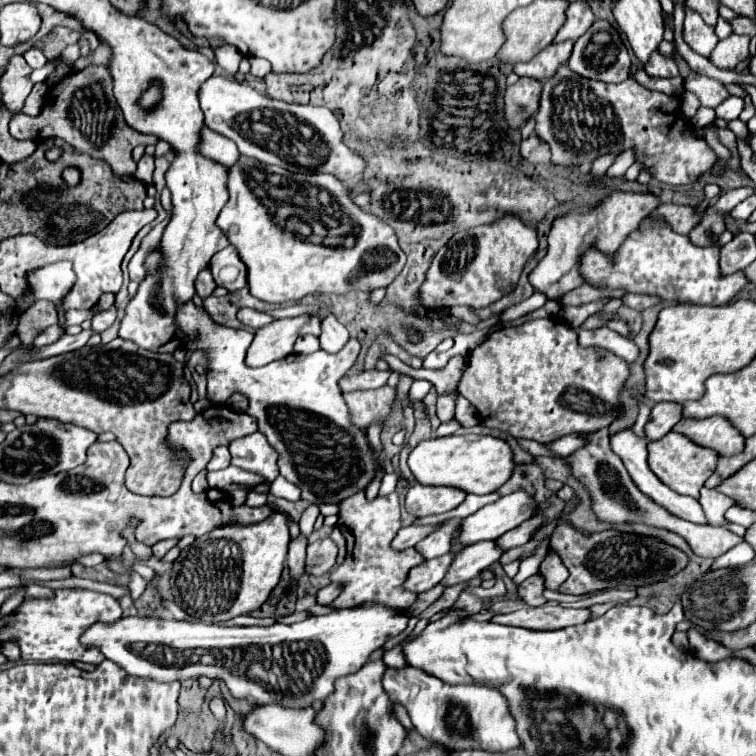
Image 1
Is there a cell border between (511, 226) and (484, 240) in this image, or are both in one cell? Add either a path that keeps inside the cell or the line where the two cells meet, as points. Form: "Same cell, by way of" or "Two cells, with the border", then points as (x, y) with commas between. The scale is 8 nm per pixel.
Same cell, by way of (497, 229)

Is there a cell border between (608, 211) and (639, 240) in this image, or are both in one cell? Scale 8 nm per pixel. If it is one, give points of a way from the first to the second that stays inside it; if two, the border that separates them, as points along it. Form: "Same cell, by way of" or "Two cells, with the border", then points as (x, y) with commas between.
Two cells, with the border (592, 250), (601, 251), (609, 258), (613, 258), (622, 246), (622, 243), (625, 243), (626, 239), (634, 231), (638, 230), (640, 223), (648, 218)

